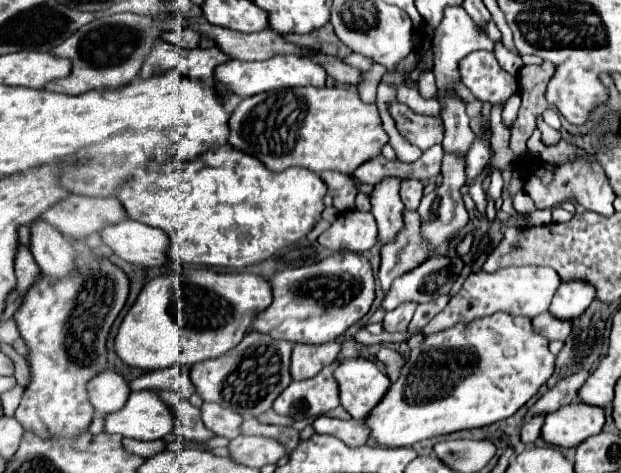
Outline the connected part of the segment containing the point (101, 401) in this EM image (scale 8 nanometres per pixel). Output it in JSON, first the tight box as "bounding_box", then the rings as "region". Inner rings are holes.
{"bounding_box":[86,369,130,413],"region":[[[104,369],[96,377],[92,377],[86,385],[86,391],[90,403],[98,413],[112,413],[122,409],[130,395],[128,381],[120,373],[114,373],[110,369]]]}

